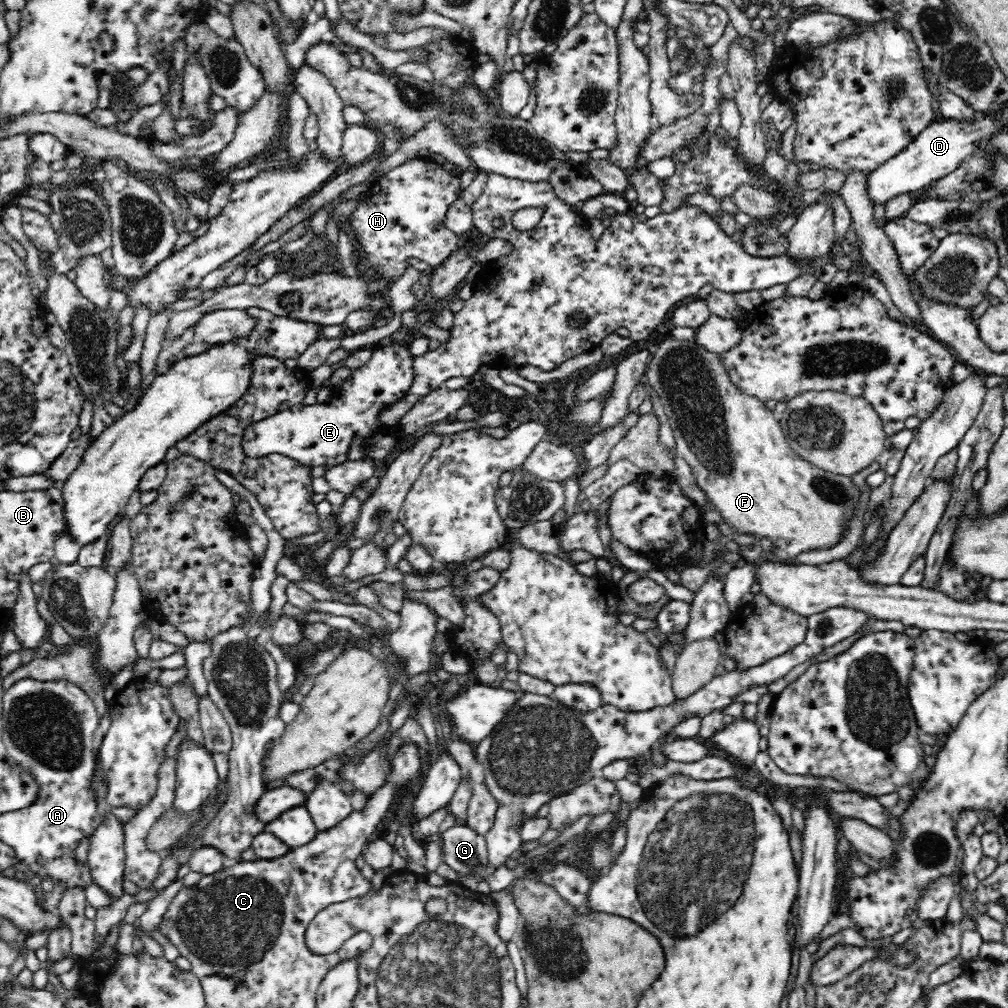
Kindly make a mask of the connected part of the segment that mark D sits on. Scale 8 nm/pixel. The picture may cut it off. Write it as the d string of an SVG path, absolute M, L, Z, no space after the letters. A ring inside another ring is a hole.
M978 114L975 123L966 123L948 119L936 121L927 129L924 129L903 151L889 158L884 164L880 164L876 170L866 175L864 180L864 195L873 206L889 203L900 195L909 195L928 184L932 184L950 172L956 170L960 162L968 159L976 153L976 148L982 140L991 138L994 125L990 119Z

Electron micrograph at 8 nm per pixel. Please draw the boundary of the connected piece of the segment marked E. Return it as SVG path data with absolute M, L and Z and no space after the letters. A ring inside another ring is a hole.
M387 340L373 347L372 351L366 364L353 369L342 384L331 387L332 395L327 404L305 406L301 403L279 415L247 426L243 434L244 452L250 457L278 452L304 467L312 469L326 466L329 469L348 460L350 446L354 438L358 438L363 440L362 448L367 456L365 459L376 462L376 458L369 456L367 440L378 435L398 437L402 434L400 430L396 431L400 418L392 424L386 424L381 421L381 416L384 411L408 400L414 388L416 371L412 366L413 357L403 344L392 344Z

